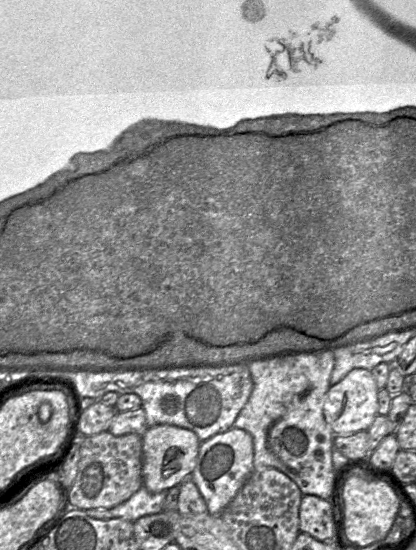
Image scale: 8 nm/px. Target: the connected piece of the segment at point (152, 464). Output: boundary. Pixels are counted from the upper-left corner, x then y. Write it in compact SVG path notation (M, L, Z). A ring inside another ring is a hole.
M161 424L148 427L142 436L142 484L151 493L167 492L190 478L201 441L185 428Z

